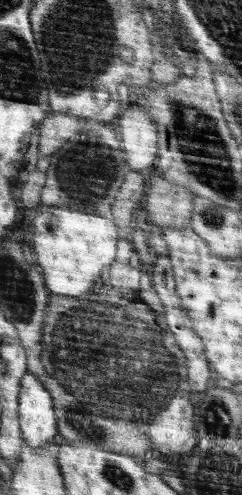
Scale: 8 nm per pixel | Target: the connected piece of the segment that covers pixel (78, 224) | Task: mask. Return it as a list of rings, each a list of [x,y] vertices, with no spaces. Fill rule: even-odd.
[[[41,204],[33,214],[35,219],[31,227],[33,230],[31,241],[37,253],[38,263],[43,268],[43,277],[49,293],[71,295],[71,297],[77,297],[81,293],[87,293],[93,287],[93,283],[99,279],[101,269],[109,267],[113,263],[113,259],[115,259],[119,235],[117,235],[115,223],[109,221],[109,219],[105,219],[105,215],[111,215],[111,213],[89,213],[67,206]]]

